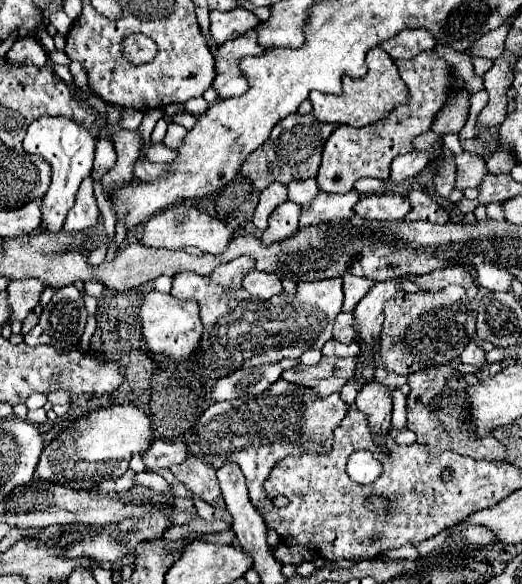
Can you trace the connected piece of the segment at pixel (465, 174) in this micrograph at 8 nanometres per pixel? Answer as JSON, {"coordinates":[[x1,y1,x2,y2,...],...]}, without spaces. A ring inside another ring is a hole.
{"coordinates":[[463,151,461,155,453,155,453,163,457,167,457,187,479,187,483,177,487,175,485,161,479,155,473,155,469,151]]}

